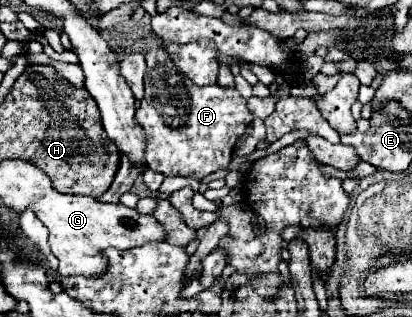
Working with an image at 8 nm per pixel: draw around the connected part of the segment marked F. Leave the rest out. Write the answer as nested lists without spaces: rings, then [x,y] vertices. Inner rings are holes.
[[[163,47],[145,53],[145,97],[137,109],[137,125],[145,131],[147,167],[169,175],[181,175],[201,181],[217,169],[229,165],[237,139],[255,119],[247,109],[247,99],[237,89],[219,85],[197,87],[173,65]]]

